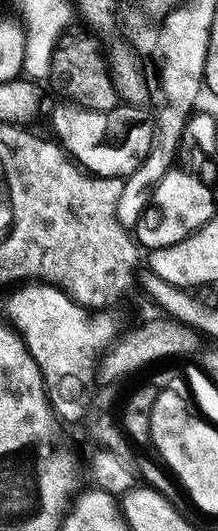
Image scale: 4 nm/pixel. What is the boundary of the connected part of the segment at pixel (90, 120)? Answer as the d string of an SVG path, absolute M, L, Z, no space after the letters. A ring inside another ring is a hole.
M73 104L61 105L55 108L54 115L50 118L51 124L54 125L55 135L53 134L53 137L81 169L100 178L124 180L132 172L136 172L136 168L140 168L140 164L144 164L144 156L148 156L148 152L152 148L156 129L155 119L151 112L149 114L148 109L127 104L119 104L112 110L84 110Z

